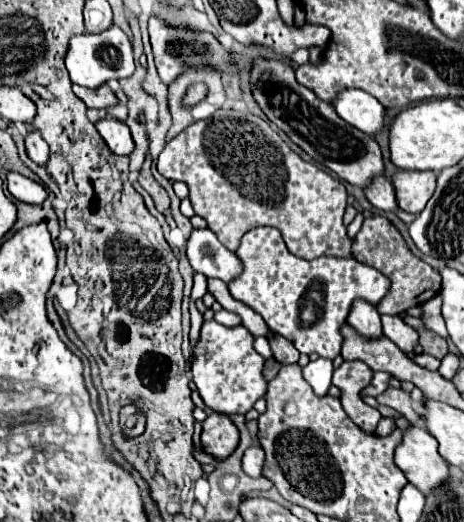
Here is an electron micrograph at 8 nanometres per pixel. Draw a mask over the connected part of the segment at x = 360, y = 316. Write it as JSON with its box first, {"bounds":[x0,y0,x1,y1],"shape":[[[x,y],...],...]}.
{"bounds":[348,301,382,339],"shape":[[[356,301],[352,305],[352,313],[348,315],[348,323],[362,335],[368,339],[376,339],[382,333],[382,323],[380,323],[380,313],[376,311],[376,307],[372,307],[366,301]]]}

